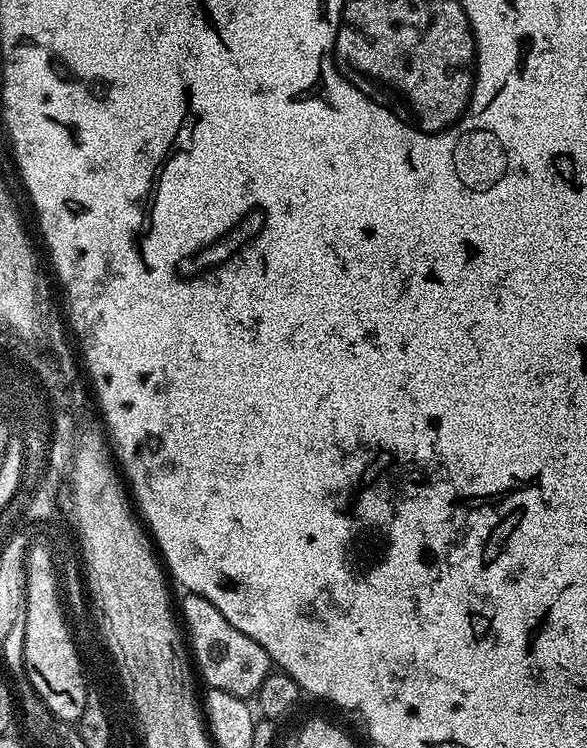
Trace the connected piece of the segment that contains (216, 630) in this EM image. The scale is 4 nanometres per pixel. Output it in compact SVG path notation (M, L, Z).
M191 594L185 597L181 604L179 601L178 612L182 617L183 627L186 629L186 640L190 645L191 655L194 657L195 667L199 675L200 672L204 675L205 685L208 688L226 690L235 696L255 697L262 682L274 668L266 650L258 646L254 638L242 634L242 630L230 626L230 622L226 622L221 612L206 598Z

